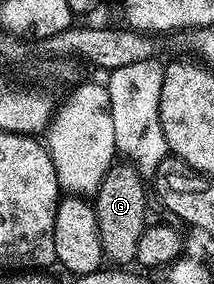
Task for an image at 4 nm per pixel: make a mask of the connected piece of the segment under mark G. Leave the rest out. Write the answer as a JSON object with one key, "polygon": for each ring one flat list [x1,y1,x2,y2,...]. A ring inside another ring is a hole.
{"polygon":[[117,161,108,169,98,192,94,195,94,205,98,220,98,236,102,240,102,252,109,263,124,268,127,267,124,266,127,262,136,262,138,240,142,240,142,232,149,221,148,198,150,202,145,175,139,174,127,161]]}

